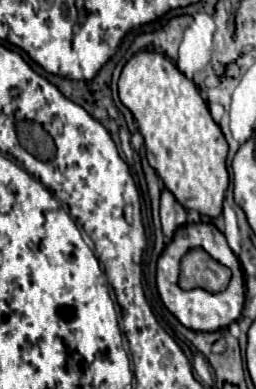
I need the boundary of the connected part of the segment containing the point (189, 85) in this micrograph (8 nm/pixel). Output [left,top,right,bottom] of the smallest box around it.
[119,51,229,219]

